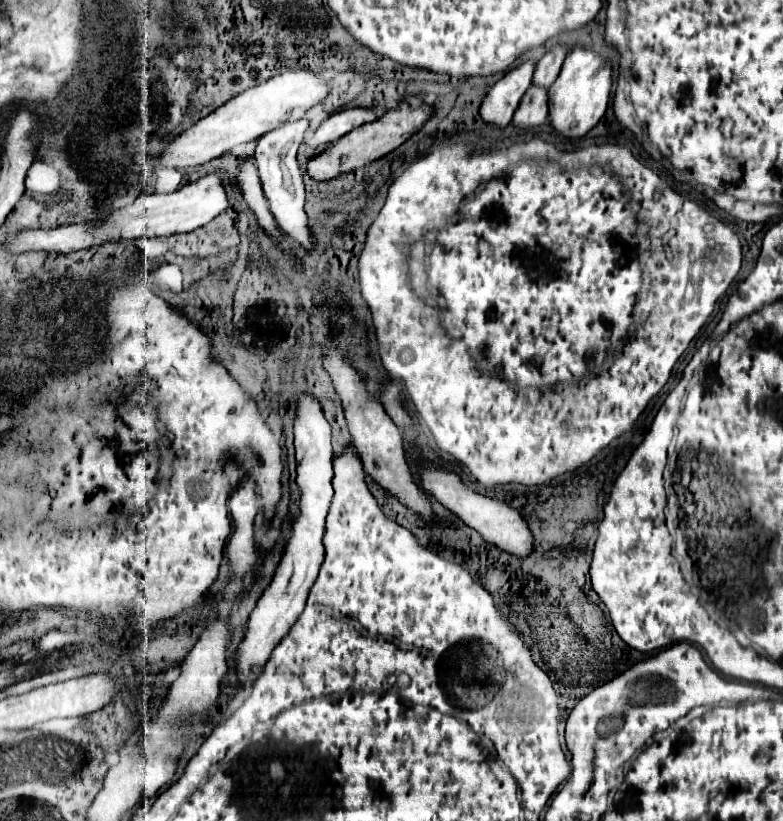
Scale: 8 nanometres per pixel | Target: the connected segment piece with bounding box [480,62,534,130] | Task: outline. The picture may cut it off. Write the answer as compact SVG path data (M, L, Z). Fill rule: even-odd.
M524 62L516 68L512 68L504 78L500 78L486 94L486 98L480 104L480 118L486 124L492 124L496 128L506 128L512 120L514 110L518 108L524 92L532 84L532 72L534 62Z

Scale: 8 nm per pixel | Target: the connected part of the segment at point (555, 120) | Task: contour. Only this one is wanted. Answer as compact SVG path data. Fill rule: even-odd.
M580 46L572 48L562 64L558 78L548 90L550 126L564 138L582 138L604 116L610 100L610 88L612 88L612 68L608 60L604 60L590 48Z

